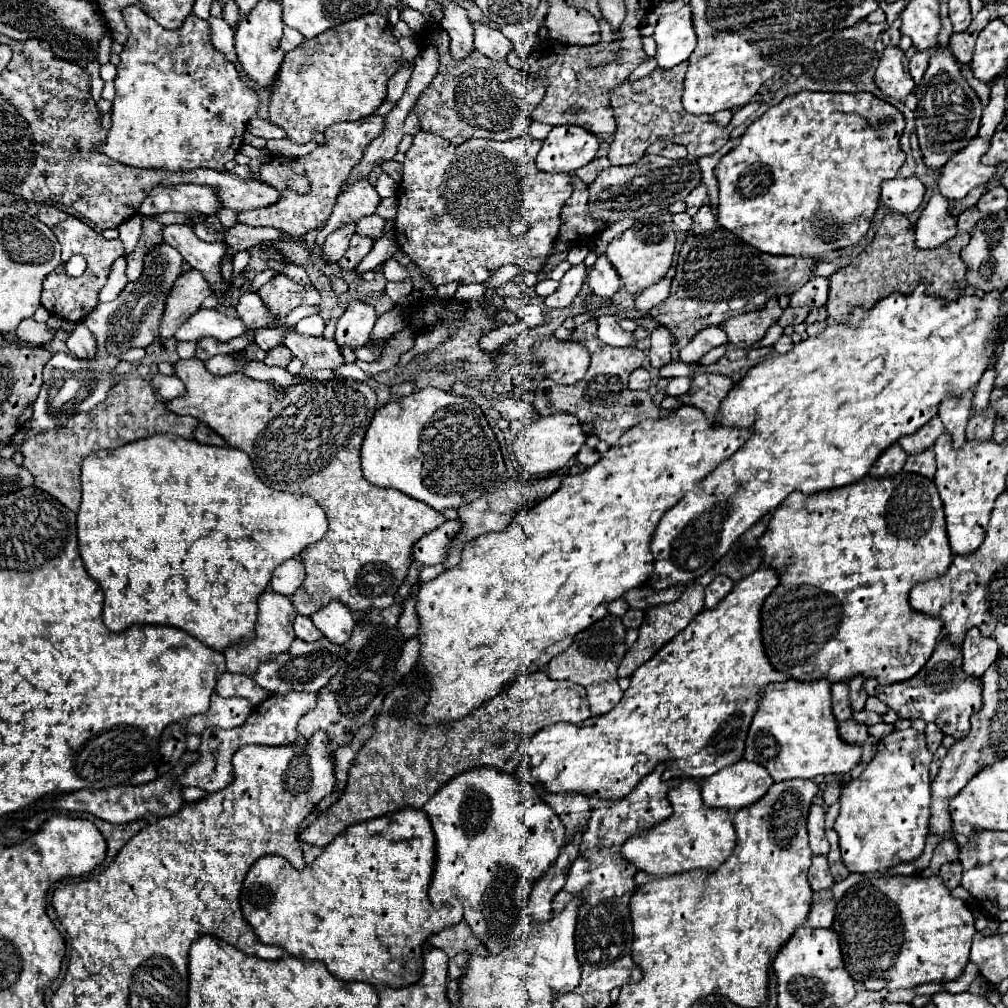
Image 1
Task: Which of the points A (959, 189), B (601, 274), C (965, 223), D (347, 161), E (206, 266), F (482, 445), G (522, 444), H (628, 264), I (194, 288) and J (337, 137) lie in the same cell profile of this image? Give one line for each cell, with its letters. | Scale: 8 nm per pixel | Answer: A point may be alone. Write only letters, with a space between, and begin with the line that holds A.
A
B
C
D J
E
F
G
H
I

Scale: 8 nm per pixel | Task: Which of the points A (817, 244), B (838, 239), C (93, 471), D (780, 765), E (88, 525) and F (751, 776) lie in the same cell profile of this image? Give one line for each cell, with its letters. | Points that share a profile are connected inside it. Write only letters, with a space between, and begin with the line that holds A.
A B
C E
D
F

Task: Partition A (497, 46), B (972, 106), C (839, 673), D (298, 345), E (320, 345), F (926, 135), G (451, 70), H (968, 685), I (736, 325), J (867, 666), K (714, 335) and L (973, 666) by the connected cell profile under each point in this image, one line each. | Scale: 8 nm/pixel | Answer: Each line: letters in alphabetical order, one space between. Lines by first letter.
A
B F
C J
D E
G
H
I
K
L

